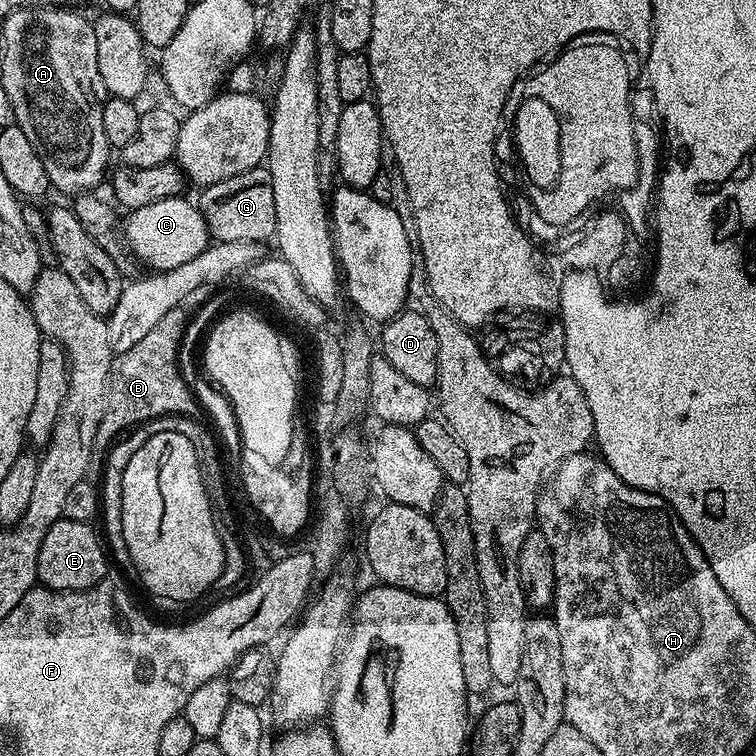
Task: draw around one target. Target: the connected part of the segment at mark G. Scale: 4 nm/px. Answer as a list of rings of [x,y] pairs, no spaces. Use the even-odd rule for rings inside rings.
[[[266,166],[227,177],[201,192],[204,193],[198,199],[198,207],[213,241],[225,244],[241,240],[259,245],[260,240],[271,241],[275,237],[274,182],[270,182],[270,170]]]

